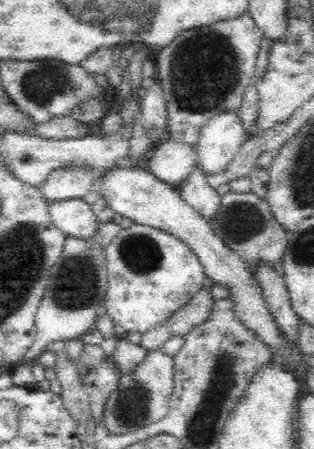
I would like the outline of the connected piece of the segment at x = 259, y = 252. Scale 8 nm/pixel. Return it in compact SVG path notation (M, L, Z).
M229 191L221 196L221 208L209 221L215 232L228 246L239 250L246 262L251 266L251 258L265 258L280 262L283 250L287 245L287 227L275 217L271 203L266 196L259 196L255 192Z

